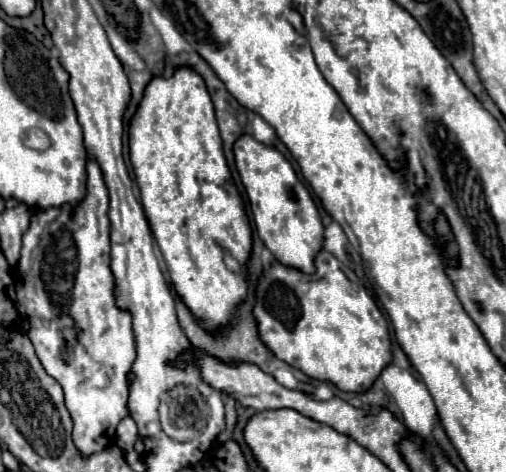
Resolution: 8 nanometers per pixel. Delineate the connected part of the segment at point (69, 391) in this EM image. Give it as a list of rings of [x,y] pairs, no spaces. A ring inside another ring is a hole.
[[[87,157],[87,195],[77,203],[69,205],[65,203],[63,207],[49,207],[49,209],[37,209],[35,215],[31,215],[31,227],[27,229],[27,235],[23,235],[23,249],[21,249],[21,259],[19,259],[19,277],[17,277],[17,303],[19,303],[19,319],[21,319],[21,329],[23,333],[31,339],[35,345],[35,353],[43,365],[43,369],[55,377],[55,381],[63,387],[65,391],[65,405],[71,413],[73,419],[73,443],[83,455],[91,455],[97,451],[103,451],[105,447],[115,443],[115,429],[123,417],[127,417],[127,373],[131,369],[131,363],[135,361],[135,335],[133,335],[133,323],[131,323],[131,311],[117,307],[115,299],[115,277],[111,275],[111,243],[109,243],[109,191],[103,181],[99,165]]]

